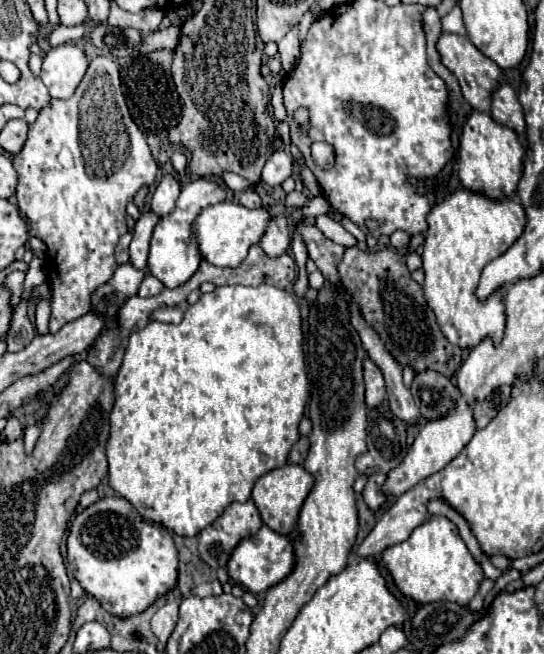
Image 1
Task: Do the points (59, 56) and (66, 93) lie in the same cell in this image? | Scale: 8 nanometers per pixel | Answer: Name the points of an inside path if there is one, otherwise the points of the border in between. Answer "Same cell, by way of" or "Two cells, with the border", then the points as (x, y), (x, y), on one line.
Same cell, by way of (63, 75)

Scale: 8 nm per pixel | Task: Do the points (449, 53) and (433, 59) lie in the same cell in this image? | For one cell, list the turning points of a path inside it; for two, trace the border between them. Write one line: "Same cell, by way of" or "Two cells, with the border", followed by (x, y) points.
Two cells, with the border (443, 30), (441, 32), (441, 35), (439, 36), (438, 42), (436, 43), (436, 49), (438, 50), (441, 62), (456, 76), (465, 103)

